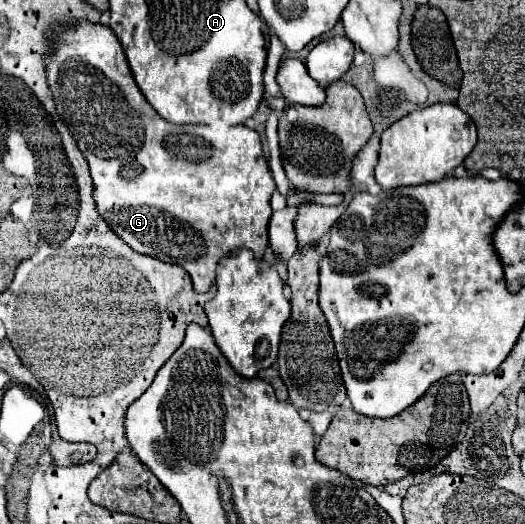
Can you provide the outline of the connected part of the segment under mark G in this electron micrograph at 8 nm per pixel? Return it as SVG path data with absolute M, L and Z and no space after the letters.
M78 21L74 29L46 29L46 37L48 41L58 39L54 55L46 57L48 85L54 93L58 113L64 117L80 151L88 159L98 213L116 235L138 253L186 269L198 293L210 291L216 279L214 267L230 251L250 249L256 259L262 259L268 247L274 179L258 133L248 129L245 123L228 125L220 117L208 125L174 125L176 123L164 121L144 99L116 35L104 25Z

